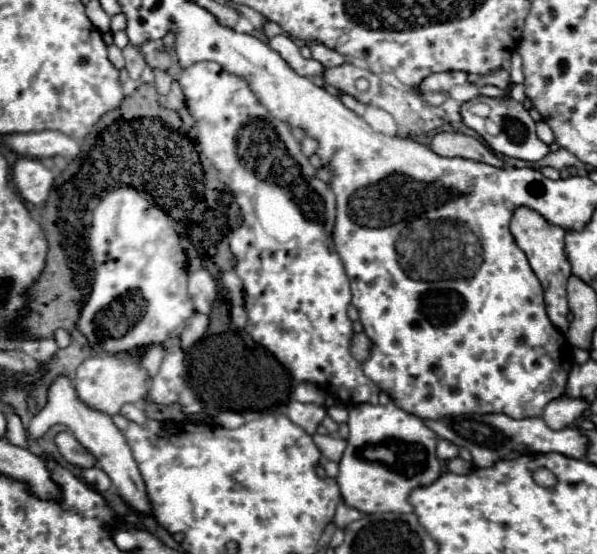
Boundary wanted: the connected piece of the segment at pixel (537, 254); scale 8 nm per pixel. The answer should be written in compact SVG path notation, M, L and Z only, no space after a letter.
M520 206L520 208L514 210L510 230L512 230L520 250L528 256L532 270L540 278L540 284L542 284L544 296L546 296L546 312L548 312L552 324L558 326L560 332L566 332L568 330L568 320L566 320L566 314L568 314L566 282L568 282L572 270L570 270L568 256L564 254L564 228L552 226L540 214L536 214L534 210L530 210L526 206Z

